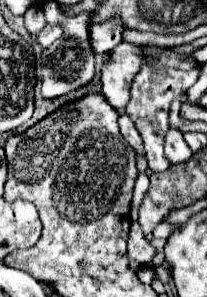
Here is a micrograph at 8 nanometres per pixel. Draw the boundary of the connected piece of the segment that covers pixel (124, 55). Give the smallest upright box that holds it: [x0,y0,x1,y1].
[102,42,152,110]

